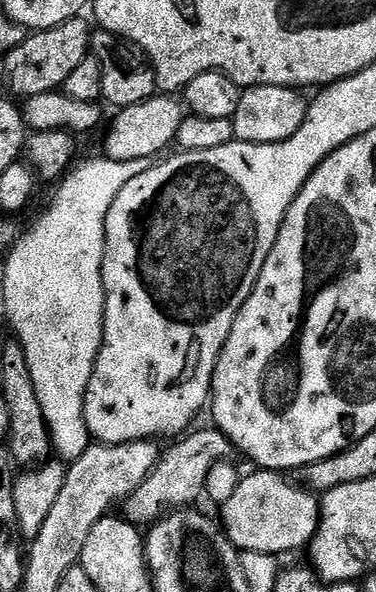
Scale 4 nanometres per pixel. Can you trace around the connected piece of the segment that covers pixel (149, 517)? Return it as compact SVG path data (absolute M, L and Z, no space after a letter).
M217 427L209 428L202 429L199 433L191 432L171 444L175 445L167 455L165 452L158 466L148 475L148 479L144 479L144 483L140 483L140 487L124 502L125 520L132 525L149 527L155 521L162 520L167 511L181 511L193 506L193 501L203 500L208 473L212 467L229 462L236 453L232 442Z

